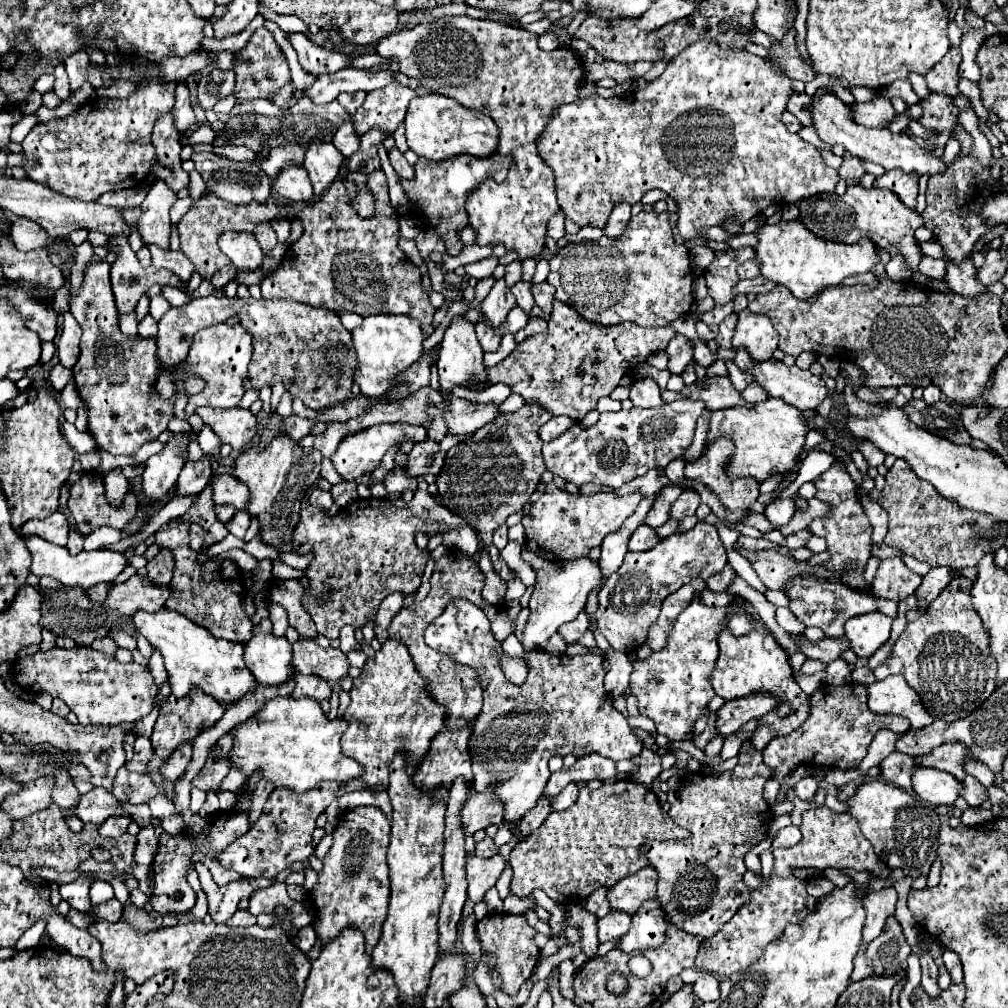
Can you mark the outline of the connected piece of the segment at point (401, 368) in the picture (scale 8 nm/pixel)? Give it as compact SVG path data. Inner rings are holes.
M406 315L364 317L364 323L352 331L352 337L360 363L360 373L354 377L354 381L360 385L360 391L368 397L382 397L390 391L398 391L402 385L398 377L424 355L422 343L426 335L420 323Z

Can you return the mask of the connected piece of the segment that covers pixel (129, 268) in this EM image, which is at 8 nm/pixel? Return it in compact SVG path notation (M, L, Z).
M112 235L108 243L104 245L106 251L116 255L116 261L112 263L110 269L110 279L112 279L112 291L116 297L116 307L118 313L128 313L136 307L138 299L154 285L176 287L180 281L172 271L165 268L156 269L152 265L142 269L136 253L132 251L128 243L128 235Z

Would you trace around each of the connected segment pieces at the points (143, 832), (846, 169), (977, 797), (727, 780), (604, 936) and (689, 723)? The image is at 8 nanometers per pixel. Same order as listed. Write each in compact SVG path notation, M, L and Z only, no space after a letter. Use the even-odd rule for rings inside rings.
M142 827L136 839L138 839L138 845L134 851L134 861L138 865L152 865L152 859L156 857L156 849L158 849L154 827Z
M844 153L844 163L842 163L842 167L838 169L838 175L840 175L840 179L846 181L846 185L852 187L852 185L858 185L858 183L860 183L860 179L866 175L866 171L862 169L860 159L858 159L856 155Z
M968 775L968 779L964 779L962 783L964 783L962 797L970 803L970 807L980 807L980 805L988 799L988 797L986 797L986 789L982 787L982 783L980 783L976 777Z
M746 739L738 753L738 765L732 771L724 771L718 775L702 775L702 773L684 773L678 781L678 799L672 803L668 815L670 819L688 829L692 835L686 841L652 841L642 847L648 855L650 865L660 871L658 883L658 901L664 905L668 921L678 929L684 929L696 937L712 937L724 923L732 919L732 915L750 901L750 891L742 883L746 873L744 855L768 837L768 827L774 819L768 801L764 799L764 785L774 777L774 769L762 761L762 751L752 747L750 739Z
M610 911L606 917L602 917L598 921L598 939L600 939L600 943L624 937L630 929L630 919L632 919L632 915L626 913L626 911Z
M698 597L678 615L670 633L668 647L654 651L644 661L634 661L630 677L632 693L638 697L638 709L644 717L656 723L658 735L666 735L672 741L682 741L694 727L694 723L708 711L710 699L716 695L710 683L718 659L718 633L720 619L728 617L728 607L714 609L700 603Z

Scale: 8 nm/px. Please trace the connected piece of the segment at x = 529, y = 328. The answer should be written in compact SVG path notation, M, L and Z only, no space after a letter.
M530 317L530 321L528 321L528 325L524 327L524 329L520 329L514 337L516 337L516 341L520 343L522 339L526 339L526 337L530 337L530 335L534 335L534 333L542 333L542 331L546 331L546 319L540 319L540 317Z

